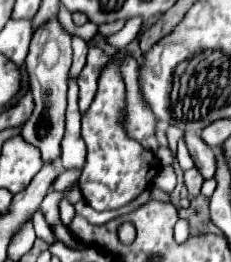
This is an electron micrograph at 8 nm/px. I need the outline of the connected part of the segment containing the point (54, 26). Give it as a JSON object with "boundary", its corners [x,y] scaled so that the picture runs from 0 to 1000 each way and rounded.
{"boundary":[[[225,69],[147,122],[130,160],[130,206],[113,221],[113,275],[130,290],[130,328],[147,359],[147,427],[95,481],[95,527],[156,557],[182,588],[182,618],[260,611],[260,542],[277,519],[277,427],[286,427],[286,344],[294,344],[294,267],[312,252],[312,130],[277,115],[251,69]]]}

